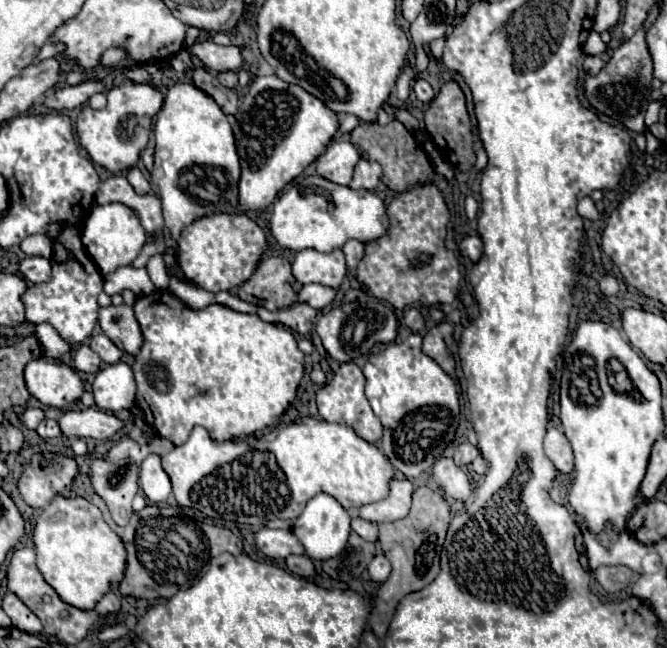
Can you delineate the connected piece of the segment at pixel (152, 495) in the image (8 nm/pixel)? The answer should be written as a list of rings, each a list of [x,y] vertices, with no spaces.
[[[148,455],[140,465],[140,487],[152,503],[164,503],[172,495],[170,477],[160,465],[158,455]]]

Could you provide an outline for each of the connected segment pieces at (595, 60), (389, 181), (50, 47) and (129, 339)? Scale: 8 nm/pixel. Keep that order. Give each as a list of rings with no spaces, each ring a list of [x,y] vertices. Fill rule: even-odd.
[[[584,53],[584,71],[586,73],[598,73],[602,67],[604,67],[604,61],[600,57]]]
[[[398,119],[390,121],[388,125],[364,123],[352,131],[350,141],[364,159],[376,161],[382,165],[382,169],[384,169],[382,183],[388,185],[388,189],[392,189],[396,193],[406,191],[406,189],[414,187],[416,183],[432,181],[432,165],[430,165],[426,153],[420,149],[414,135],[410,135],[410,131]]]
[[[46,43],[38,53],[38,61],[50,59],[50,57],[56,57],[56,55],[62,55],[62,53],[64,53],[64,43]]]
[[[108,305],[98,309],[98,325],[110,337],[110,341],[124,349],[130,355],[136,355],[142,347],[142,331],[132,313],[132,307],[122,305]]]

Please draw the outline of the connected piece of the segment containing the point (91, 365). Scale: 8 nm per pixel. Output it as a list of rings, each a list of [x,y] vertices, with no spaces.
[[[80,345],[74,355],[74,367],[84,373],[96,373],[100,369],[100,357],[88,345]]]

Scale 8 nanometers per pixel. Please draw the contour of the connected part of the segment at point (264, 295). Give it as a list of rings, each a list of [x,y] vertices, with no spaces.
[[[268,257],[240,287],[238,297],[258,307],[266,307],[268,311],[280,311],[298,301],[300,287],[302,285],[294,281],[292,267],[284,257]]]

